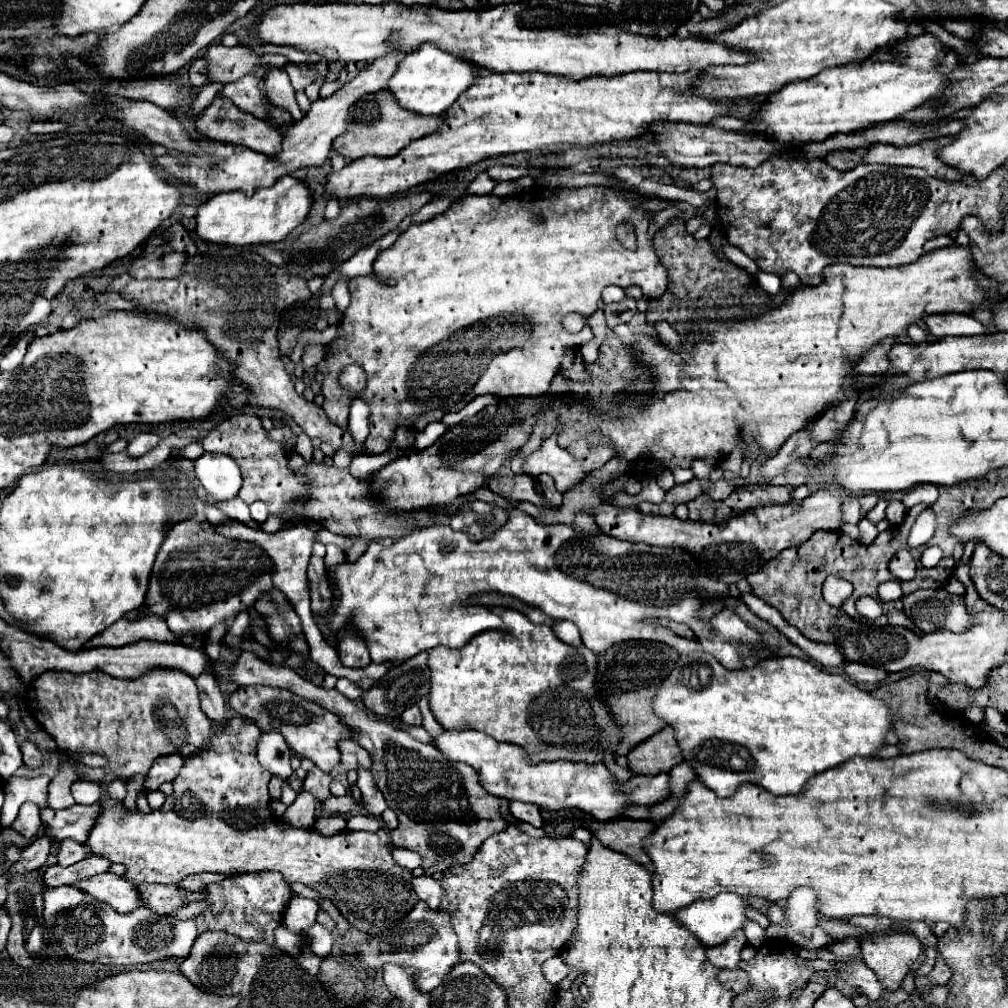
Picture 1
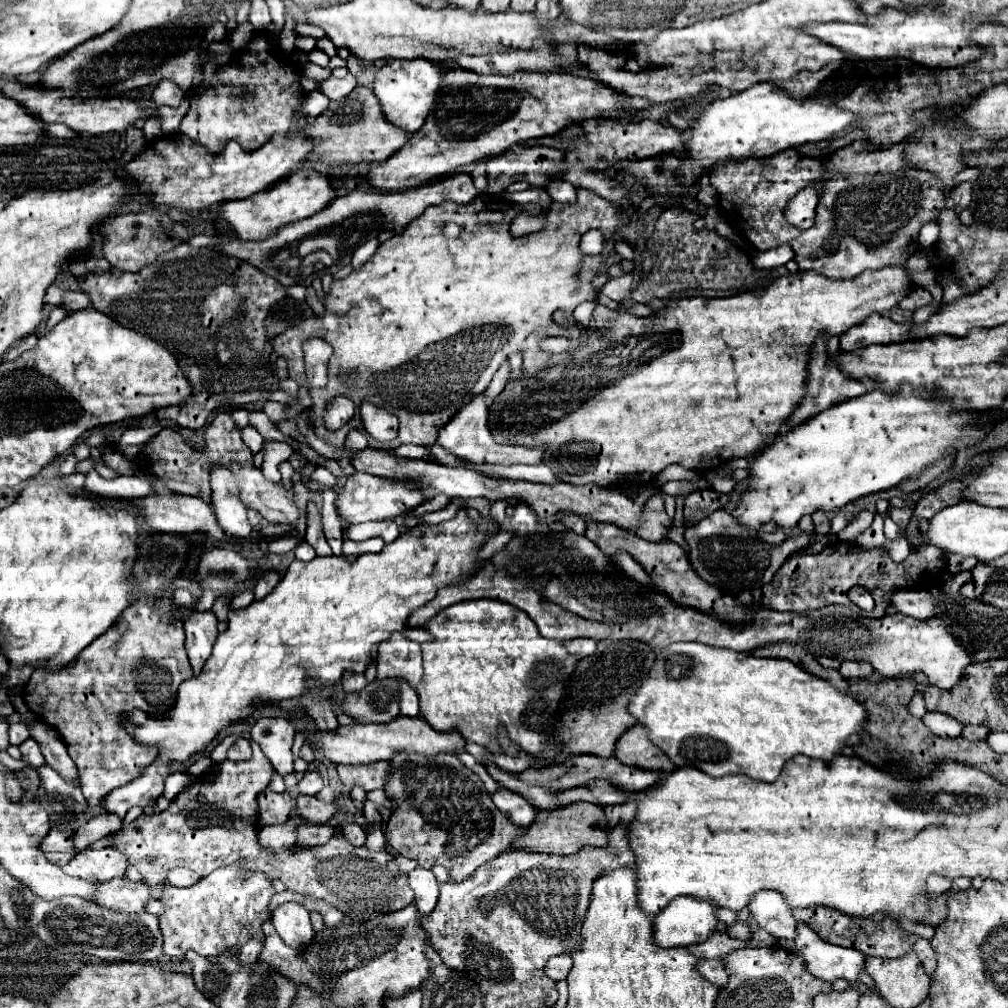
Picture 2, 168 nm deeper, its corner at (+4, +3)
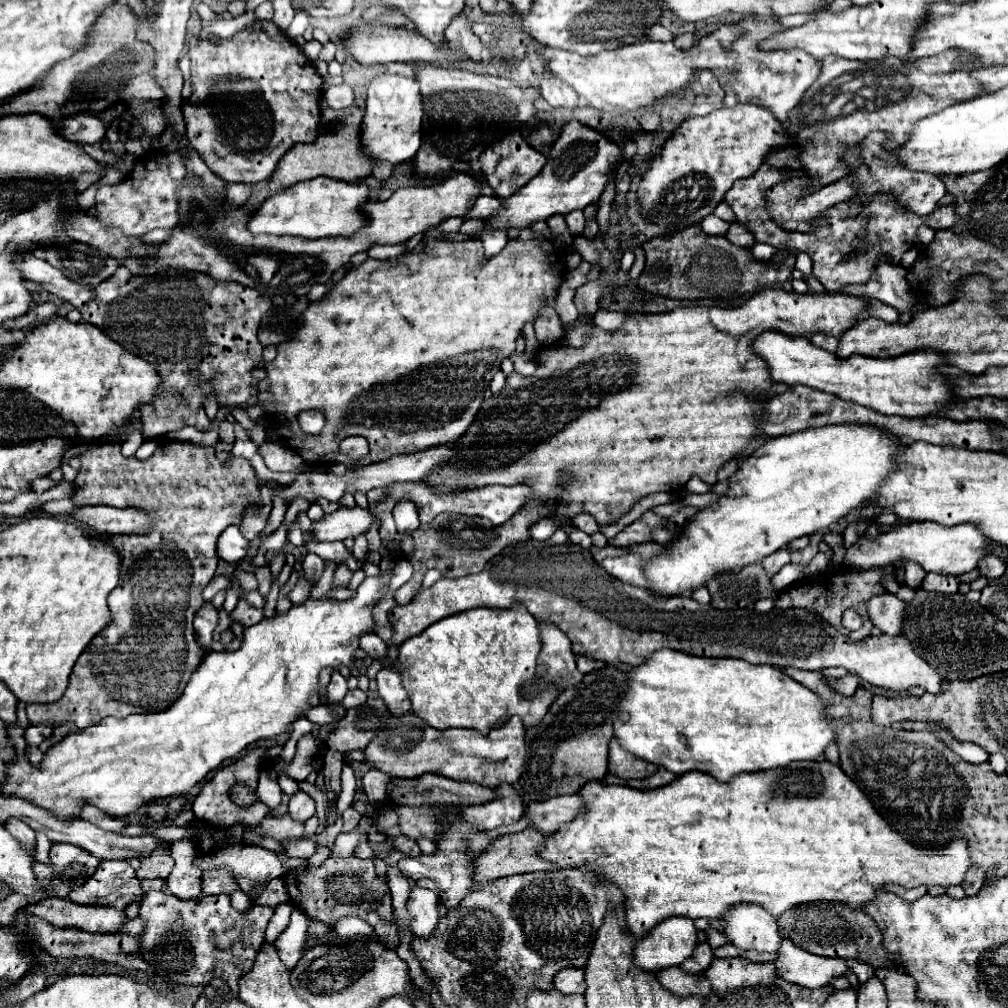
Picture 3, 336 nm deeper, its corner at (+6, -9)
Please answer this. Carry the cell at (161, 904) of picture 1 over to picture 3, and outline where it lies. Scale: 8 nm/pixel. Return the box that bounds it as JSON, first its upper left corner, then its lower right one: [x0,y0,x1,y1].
[32,898,126,932]

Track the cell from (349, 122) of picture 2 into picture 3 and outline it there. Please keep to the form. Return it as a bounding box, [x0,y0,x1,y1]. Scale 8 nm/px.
[268,106,374,192]

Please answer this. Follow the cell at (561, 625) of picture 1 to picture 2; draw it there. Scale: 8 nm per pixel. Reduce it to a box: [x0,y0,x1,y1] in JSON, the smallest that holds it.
[564,638,596,658]

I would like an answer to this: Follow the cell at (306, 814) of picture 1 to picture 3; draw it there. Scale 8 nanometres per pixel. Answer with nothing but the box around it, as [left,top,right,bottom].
[194,846,286,892]

